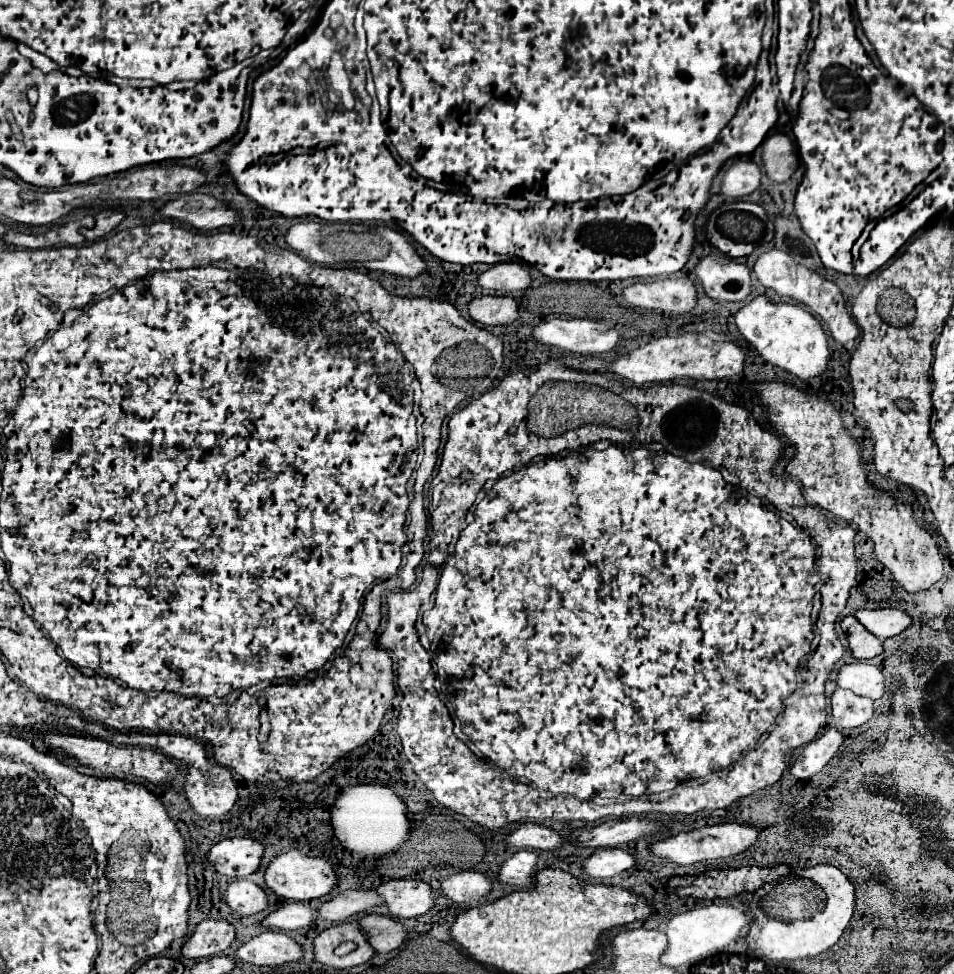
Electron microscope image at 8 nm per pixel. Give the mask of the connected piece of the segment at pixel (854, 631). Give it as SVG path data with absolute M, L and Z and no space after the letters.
M854 616L844 618L840 624L842 624L842 630L848 638L848 644L850 644L854 658L866 660L866 658L874 658L874 656L884 652L882 640L876 638L874 634L870 634Z

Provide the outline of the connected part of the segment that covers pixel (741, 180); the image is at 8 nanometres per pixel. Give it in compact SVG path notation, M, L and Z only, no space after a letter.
M736 160L724 176L722 194L734 200L740 200L752 194L760 186L760 166L750 160Z

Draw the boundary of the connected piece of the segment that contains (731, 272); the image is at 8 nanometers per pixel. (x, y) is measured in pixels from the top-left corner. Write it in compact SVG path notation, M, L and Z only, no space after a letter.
M706 256L694 274L702 282L704 292L720 302L744 302L752 292L750 270L728 256Z

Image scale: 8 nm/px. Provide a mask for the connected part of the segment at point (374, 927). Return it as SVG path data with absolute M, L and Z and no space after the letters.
M366 914L360 920L360 926L378 952L392 952L400 948L408 936L408 928L390 916Z

